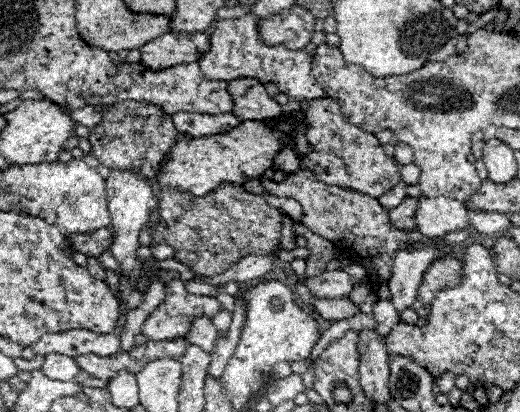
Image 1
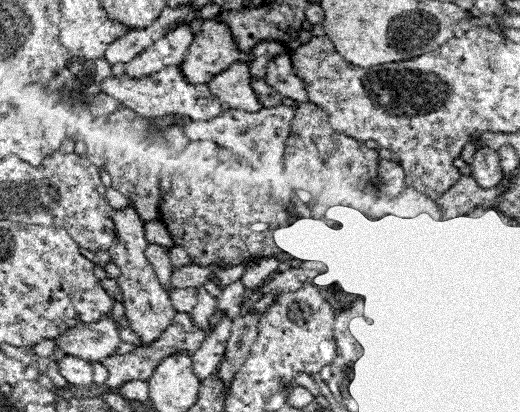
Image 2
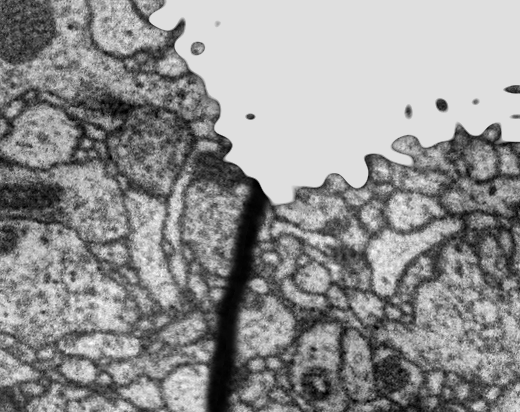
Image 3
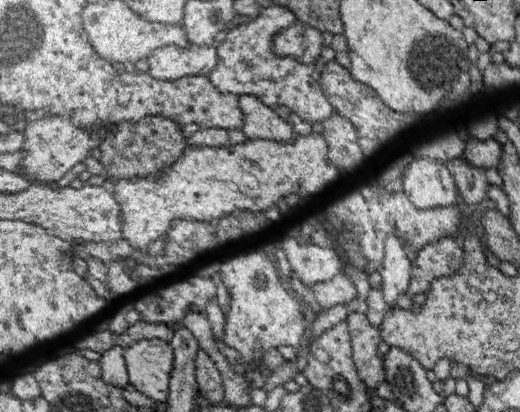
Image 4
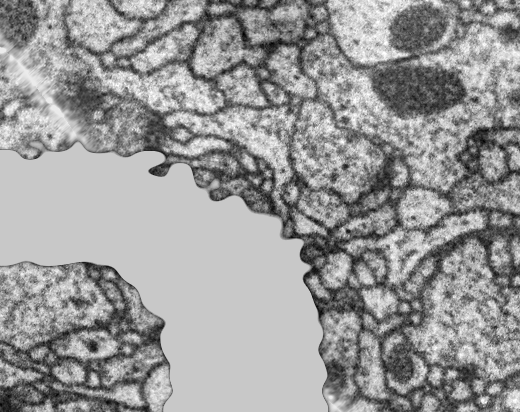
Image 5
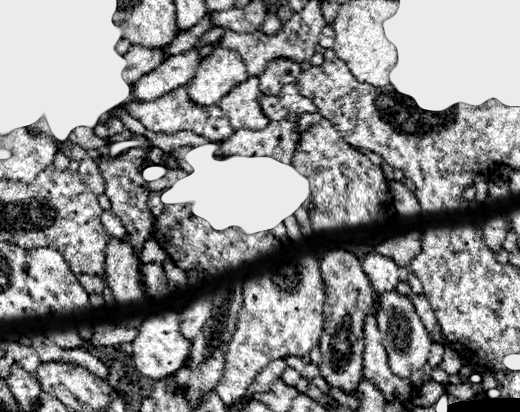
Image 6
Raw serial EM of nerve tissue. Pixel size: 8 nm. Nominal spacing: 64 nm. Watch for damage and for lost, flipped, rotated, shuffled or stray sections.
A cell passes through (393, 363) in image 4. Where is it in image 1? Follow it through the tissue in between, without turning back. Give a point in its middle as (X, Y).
(411, 386)

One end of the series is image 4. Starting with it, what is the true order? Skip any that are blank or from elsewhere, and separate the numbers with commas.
4, 1, 3, 5, 2, 6

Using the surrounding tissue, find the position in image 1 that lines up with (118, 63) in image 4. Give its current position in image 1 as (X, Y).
(111, 49)

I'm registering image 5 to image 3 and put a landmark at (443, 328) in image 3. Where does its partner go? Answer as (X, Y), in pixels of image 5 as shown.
(449, 324)

